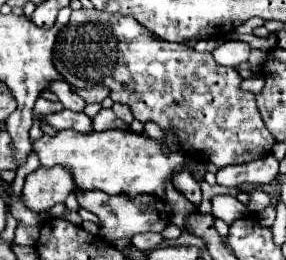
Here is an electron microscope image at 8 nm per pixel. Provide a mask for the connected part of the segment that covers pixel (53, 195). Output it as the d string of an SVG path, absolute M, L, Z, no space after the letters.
M38 167L26 177L22 195L30 209L48 211L56 203L64 203L66 197L76 189L72 175L64 167Z

